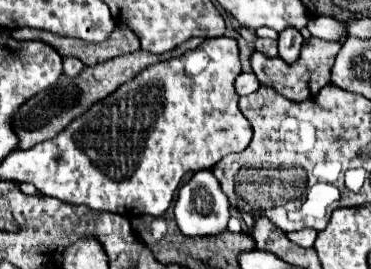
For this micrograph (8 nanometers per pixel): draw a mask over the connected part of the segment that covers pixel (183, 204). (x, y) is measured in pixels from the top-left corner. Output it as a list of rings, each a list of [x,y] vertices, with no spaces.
[[[211,170],[197,172],[181,190],[175,204],[175,220],[179,230],[185,236],[215,236],[227,230],[229,222],[229,202],[227,196],[221,192],[217,178],[211,174]]]

